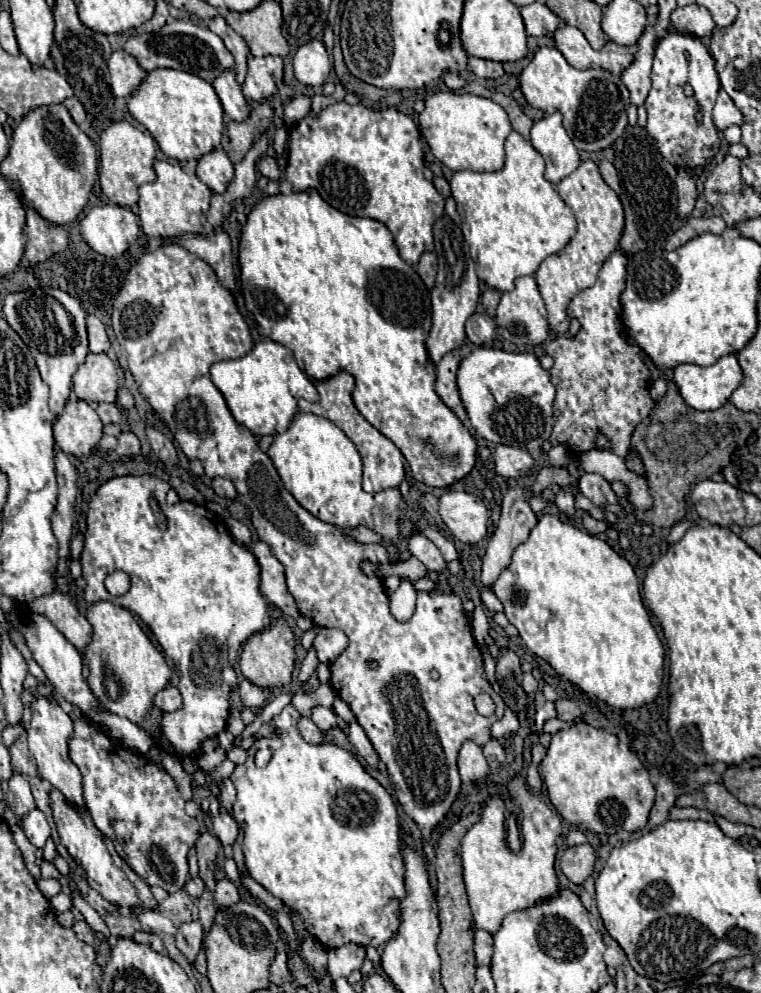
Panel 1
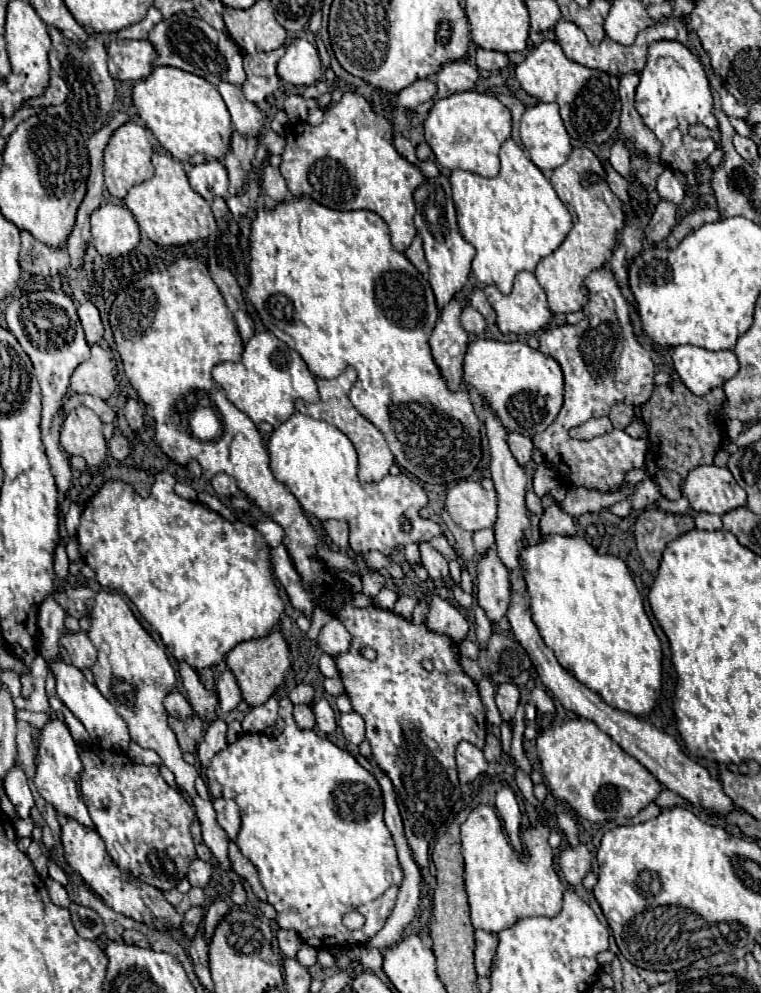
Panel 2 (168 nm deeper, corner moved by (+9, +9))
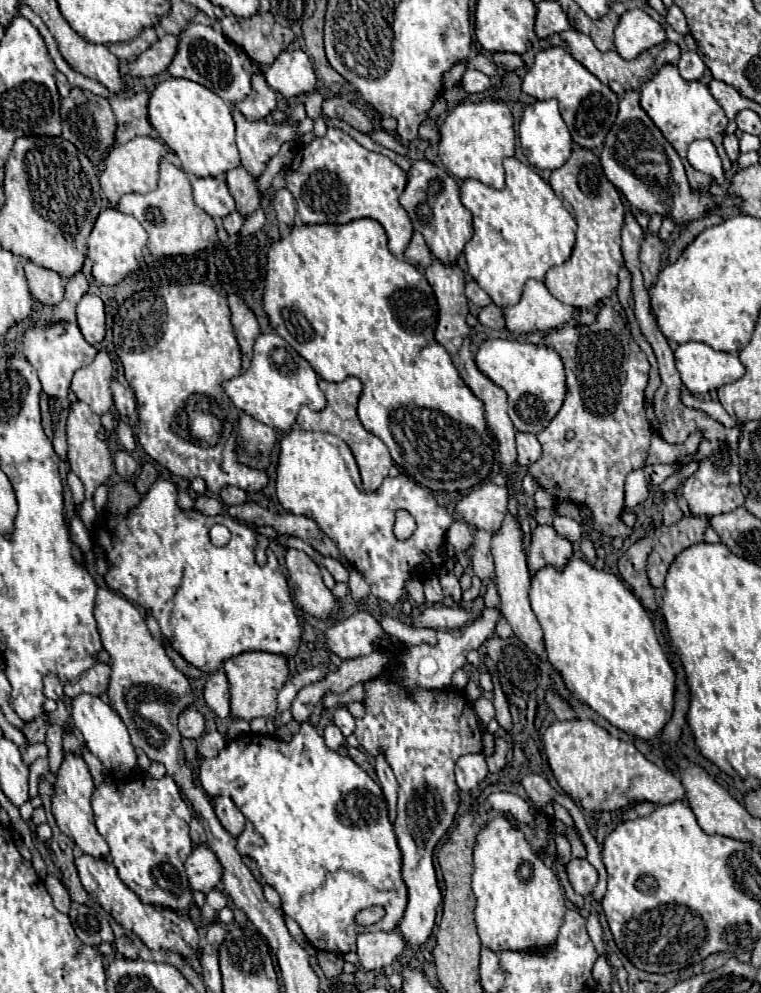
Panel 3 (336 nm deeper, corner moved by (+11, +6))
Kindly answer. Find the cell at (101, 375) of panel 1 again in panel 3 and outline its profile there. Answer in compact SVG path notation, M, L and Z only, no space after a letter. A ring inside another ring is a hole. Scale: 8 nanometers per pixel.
M99 352L95 360L79 368L73 376L71 390L75 396L91 406L95 414L105 414L113 406L113 394L109 388L109 382L113 378L113 364L107 352Z

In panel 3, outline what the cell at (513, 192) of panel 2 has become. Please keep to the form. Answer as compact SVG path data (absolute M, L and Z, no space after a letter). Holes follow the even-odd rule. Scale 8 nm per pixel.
M517 158L505 162L505 190L465 180L461 200L473 212L473 238L465 244L469 274L499 308L515 306L527 280L543 280L551 266L569 258L575 246L575 218L563 208L551 186Z

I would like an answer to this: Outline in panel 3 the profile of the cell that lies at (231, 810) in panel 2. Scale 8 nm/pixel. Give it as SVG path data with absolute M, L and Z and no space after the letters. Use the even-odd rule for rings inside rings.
M219 796L213 800L213 808L215 808L215 814L217 814L219 822L223 824L223 828L237 838L241 834L241 830L245 828L245 816L237 810L237 806L233 806L233 800Z

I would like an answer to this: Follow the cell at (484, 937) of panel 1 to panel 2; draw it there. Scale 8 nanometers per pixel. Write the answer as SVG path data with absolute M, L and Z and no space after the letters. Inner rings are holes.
M477 929L475 931L475 969L477 969L477 975L489 977L489 973L491 973L489 967L491 967L491 959L495 955L495 949L497 949L497 937L493 933Z

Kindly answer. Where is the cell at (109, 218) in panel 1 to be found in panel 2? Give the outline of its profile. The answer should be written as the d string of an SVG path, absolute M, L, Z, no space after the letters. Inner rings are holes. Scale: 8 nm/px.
M105 203L91 213L91 237L101 255L125 255L139 245L139 225L127 207Z

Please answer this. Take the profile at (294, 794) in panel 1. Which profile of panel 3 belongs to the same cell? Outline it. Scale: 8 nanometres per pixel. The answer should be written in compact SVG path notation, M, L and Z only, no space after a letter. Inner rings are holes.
M303 722L301 724L301 730L289 740L279 740L279 738L273 738L273 736L261 736L261 734L243 734L241 738L235 738L231 740L215 758L207 758L201 762L201 768L199 768L199 782L203 786L203 790L207 792L209 798L217 798L217 796L229 796L237 808L243 812L243 816L247 818L247 824L245 824L245 830L239 834L237 838L237 850L239 854L243 856L249 856L253 858L257 864L259 864L259 870L261 870L261 876L267 884L271 884L279 896L281 896L281 910L285 914L289 914L303 930L303 934L307 936L307 940L311 942L311 946L315 950L325 950L325 952L335 952L335 954L347 954L351 950L355 950L355 938L357 934L361 932L379 932L379 930L395 930L405 914L405 906L407 906L407 886L401 878L401 850L397 846L397 836L395 836L395 830L393 830L393 824L389 820L389 814L387 814L387 800L383 796L383 790L377 782L373 782L373 778L359 766L355 764L349 756L341 756L337 754L335 750L327 748L323 738L315 732L315 728L309 724L309 722ZM371 906L383 906L385 908L385 916L373 924L373 926L357 926L355 924L355 914L363 908L371 908Z

